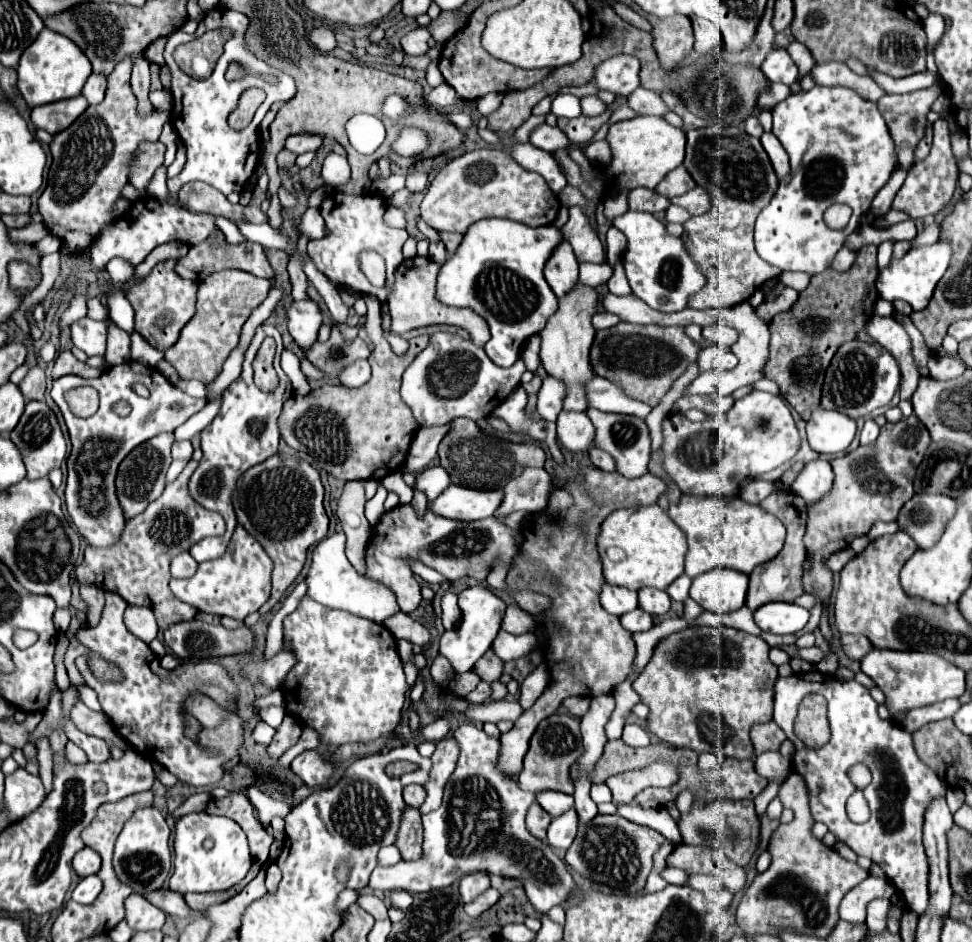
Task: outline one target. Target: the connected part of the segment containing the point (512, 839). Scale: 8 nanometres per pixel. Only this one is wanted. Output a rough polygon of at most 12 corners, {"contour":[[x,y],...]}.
{"contour":[[460,725],[424,857],[376,865],[368,887],[444,889],[484,871],[536,911],[574,891],[526,829],[534,795],[498,769],[500,739]]}

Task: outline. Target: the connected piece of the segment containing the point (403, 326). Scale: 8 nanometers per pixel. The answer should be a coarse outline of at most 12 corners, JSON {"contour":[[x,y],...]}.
{"contour":[[402,261],[388,297],[392,331],[444,323],[482,347],[486,321],[436,299],[442,265]]}

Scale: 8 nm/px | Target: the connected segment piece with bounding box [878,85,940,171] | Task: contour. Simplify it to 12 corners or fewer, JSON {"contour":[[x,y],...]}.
{"contour":[[940,87],[888,95],[878,109],[900,169],[916,161]]}

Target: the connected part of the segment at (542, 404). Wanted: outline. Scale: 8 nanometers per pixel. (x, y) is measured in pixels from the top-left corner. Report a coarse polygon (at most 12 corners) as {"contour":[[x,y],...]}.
{"contour":[[544,377],[538,413],[556,421],[562,411],[562,383]]}

